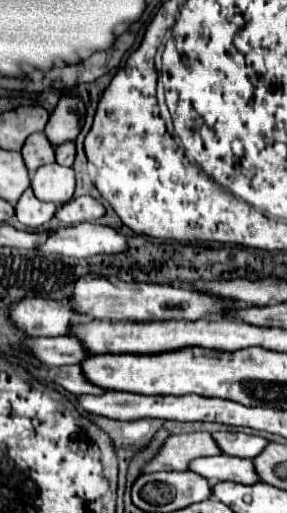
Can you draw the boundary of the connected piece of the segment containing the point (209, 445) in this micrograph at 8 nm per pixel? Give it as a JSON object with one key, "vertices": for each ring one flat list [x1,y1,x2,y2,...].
{"vertices":[[190,433,190,435,172,435,162,447,160,455,154,457,164,471,188,471,188,463,198,457,222,455,222,449,216,445,210,433]]}

